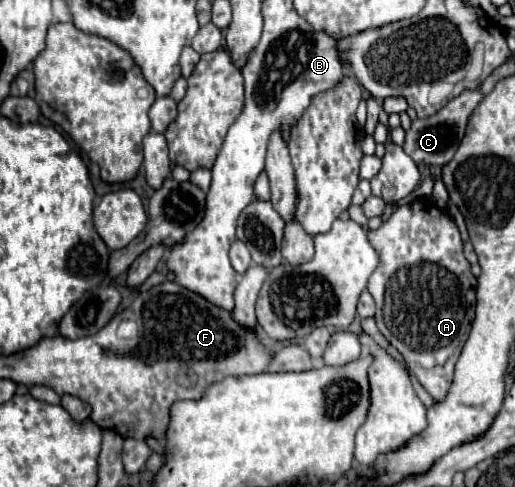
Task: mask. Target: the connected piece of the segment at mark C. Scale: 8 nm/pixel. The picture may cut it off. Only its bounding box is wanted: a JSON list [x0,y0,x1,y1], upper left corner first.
[403,90,481,166]

